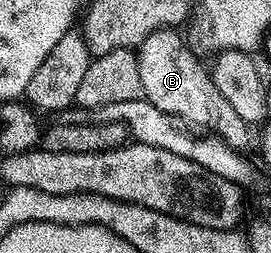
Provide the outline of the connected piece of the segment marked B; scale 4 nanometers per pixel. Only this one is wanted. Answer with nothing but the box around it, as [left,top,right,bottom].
[137,28,252,148]

